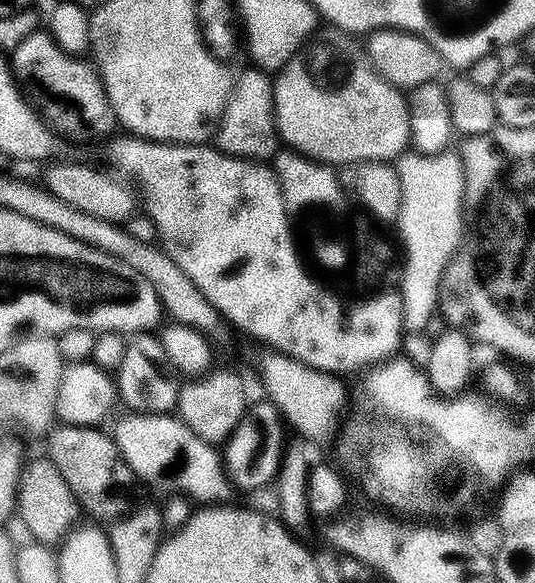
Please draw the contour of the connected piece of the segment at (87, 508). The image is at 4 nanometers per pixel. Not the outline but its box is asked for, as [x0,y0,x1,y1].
[46,425,134,524]

